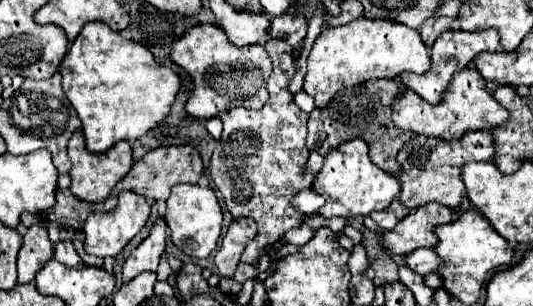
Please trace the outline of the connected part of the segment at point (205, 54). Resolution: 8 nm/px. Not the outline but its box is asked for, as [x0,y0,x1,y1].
[170,24,272,118]

